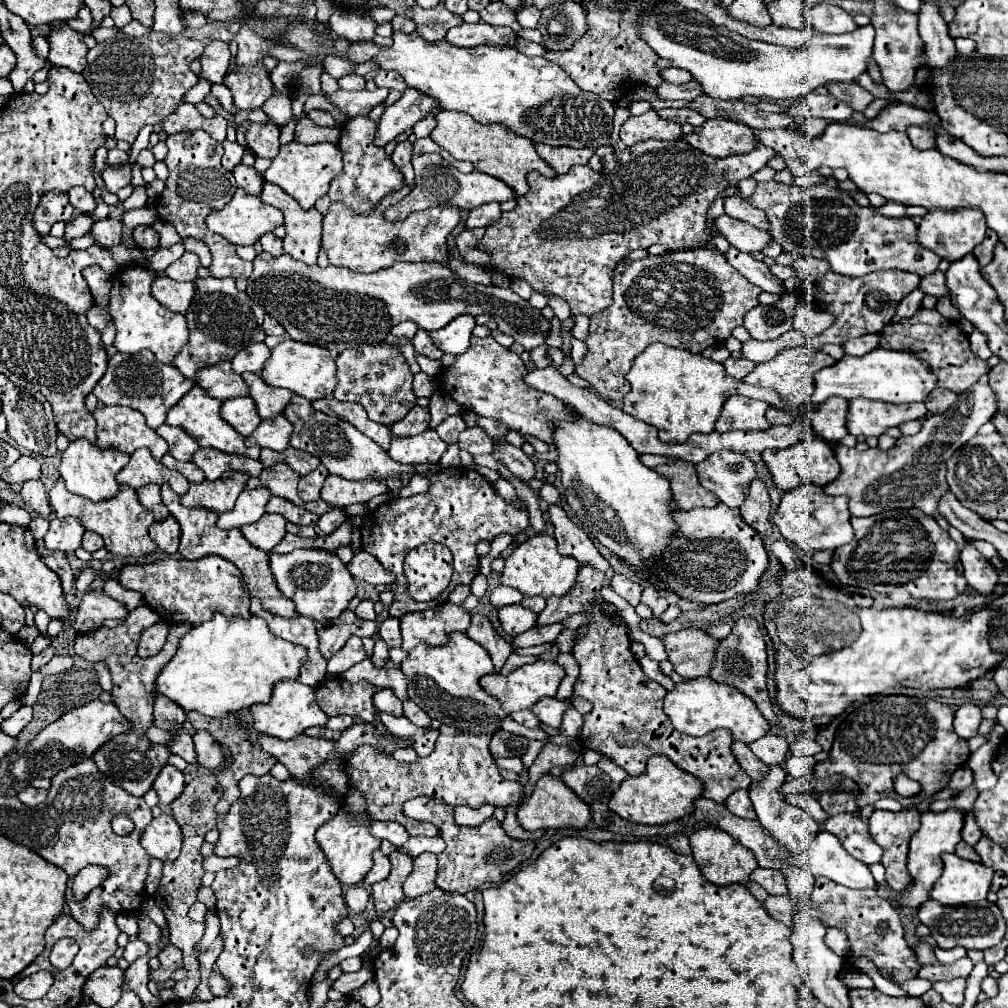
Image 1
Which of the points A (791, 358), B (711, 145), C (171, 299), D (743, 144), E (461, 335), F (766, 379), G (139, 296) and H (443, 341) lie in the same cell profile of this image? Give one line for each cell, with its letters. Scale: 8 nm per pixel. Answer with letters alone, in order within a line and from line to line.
A F
B D
C
E H
G

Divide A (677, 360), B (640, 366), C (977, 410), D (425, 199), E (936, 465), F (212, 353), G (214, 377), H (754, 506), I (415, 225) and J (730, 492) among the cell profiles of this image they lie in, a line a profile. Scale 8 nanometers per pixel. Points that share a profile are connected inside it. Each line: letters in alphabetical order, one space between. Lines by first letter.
A B
C E
D
F
G
H
I
J

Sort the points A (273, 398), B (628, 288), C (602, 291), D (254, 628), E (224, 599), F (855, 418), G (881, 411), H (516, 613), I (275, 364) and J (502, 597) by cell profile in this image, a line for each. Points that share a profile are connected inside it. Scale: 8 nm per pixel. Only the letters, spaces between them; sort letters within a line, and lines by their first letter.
A
B
C
D
E
F G
H
I
J

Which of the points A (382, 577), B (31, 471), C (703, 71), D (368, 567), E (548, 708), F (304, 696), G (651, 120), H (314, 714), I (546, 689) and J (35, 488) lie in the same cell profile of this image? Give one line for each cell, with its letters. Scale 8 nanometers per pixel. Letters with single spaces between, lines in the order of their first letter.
A D
B
C
E
F H
G
I
J

